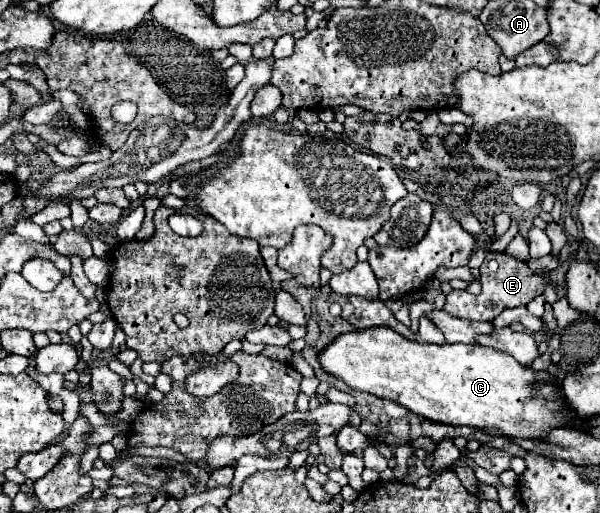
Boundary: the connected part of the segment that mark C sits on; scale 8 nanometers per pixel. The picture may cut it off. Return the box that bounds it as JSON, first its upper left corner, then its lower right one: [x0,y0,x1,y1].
[318,326,576,438]

